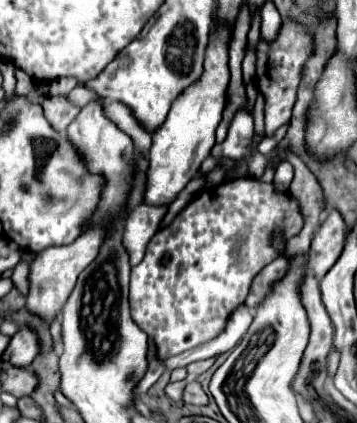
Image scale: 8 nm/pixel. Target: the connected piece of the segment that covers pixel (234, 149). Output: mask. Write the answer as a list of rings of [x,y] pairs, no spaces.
[[[237,110],[233,120],[231,120],[227,138],[221,144],[215,144],[211,148],[211,156],[215,156],[215,158],[247,160],[251,176],[261,178],[261,174],[263,174],[263,170],[265,170],[265,166],[269,162],[269,156],[263,156],[255,148],[253,138],[255,138],[253,118],[245,110]]]

